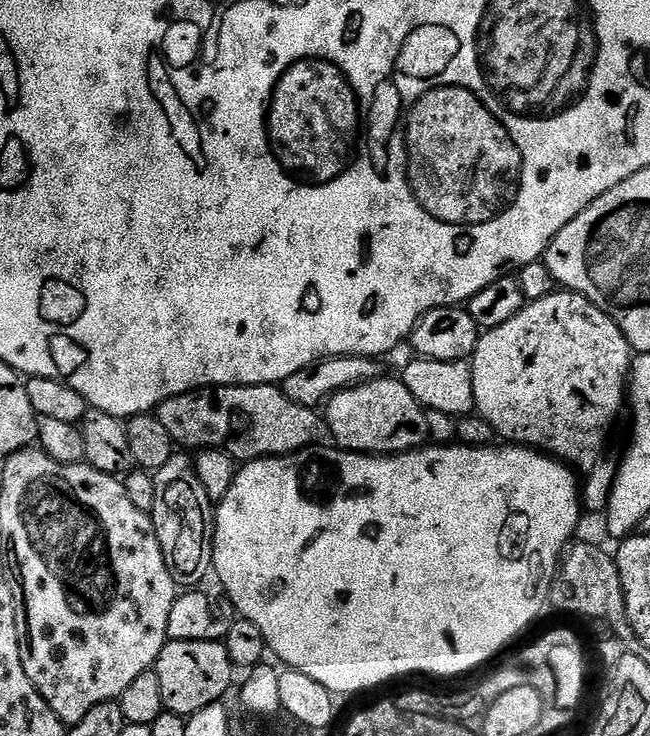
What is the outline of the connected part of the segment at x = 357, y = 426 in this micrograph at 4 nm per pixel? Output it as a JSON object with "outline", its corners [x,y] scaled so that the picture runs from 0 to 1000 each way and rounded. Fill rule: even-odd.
{"outline":[[[620,515],[563,516],[557,522],[546,522],[525,533],[517,533],[502,546],[502,582],[511,586],[511,592],[518,605],[532,614],[558,614],[562,617],[608,617],[612,614],[631,614],[645,610],[660,596],[658,590],[658,560],[625,530]]]}

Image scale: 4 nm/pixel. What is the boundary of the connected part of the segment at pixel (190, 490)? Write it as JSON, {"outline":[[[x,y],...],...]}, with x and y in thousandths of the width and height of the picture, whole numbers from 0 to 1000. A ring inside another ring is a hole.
{"outline":[[[272,617],[255,628],[237,644],[237,688],[232,693],[234,719],[240,721],[243,742],[249,742],[249,753],[255,758],[255,774],[262,774],[262,785],[278,800],[295,802],[312,791],[326,777],[326,719],[329,716],[329,682],[311,666],[311,655],[305,655],[302,632],[289,617]]]}

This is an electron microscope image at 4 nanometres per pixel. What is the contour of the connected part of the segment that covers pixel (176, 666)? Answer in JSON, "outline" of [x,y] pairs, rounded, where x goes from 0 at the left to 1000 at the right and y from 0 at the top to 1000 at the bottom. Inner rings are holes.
{"outline":[[[260,870],[249,889],[240,895],[237,909],[243,927],[249,931],[249,954],[252,966],[266,967],[280,974],[297,973],[325,957],[340,955],[357,929],[360,904],[351,887],[349,874],[337,870],[317,872],[280,872]]]}

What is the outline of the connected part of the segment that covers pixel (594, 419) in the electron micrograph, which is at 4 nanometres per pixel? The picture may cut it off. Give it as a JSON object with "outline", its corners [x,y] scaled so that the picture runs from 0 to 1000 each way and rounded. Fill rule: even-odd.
{"outline":[[[857,394],[846,399],[846,405],[834,405],[808,412],[806,418],[785,438],[772,438],[772,443],[749,447],[740,455],[735,470],[725,481],[723,493],[726,496],[726,518],[729,519],[729,541],[732,542],[732,560],[745,568],[758,582],[765,594],[777,592],[777,599],[794,606],[817,606],[826,614],[838,615],[855,621],[857,625],[878,633],[895,648],[895,685],[900,692],[911,696],[928,697],[934,692],[942,675],[942,662],[948,654],[949,626],[935,625],[929,615],[929,607],[935,603],[935,596],[942,592],[942,586],[948,582],[948,569],[954,565],[954,558],[963,554],[963,534],[969,527],[969,507],[975,480],[972,471],[963,465],[957,448],[937,432],[914,410],[903,408],[892,397],[877,397],[872,394]]]}

